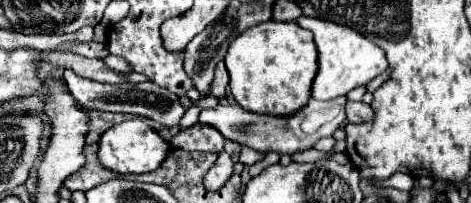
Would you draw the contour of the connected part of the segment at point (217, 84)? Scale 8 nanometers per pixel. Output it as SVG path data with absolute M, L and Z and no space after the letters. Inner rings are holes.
M219 63L219 65L217 65L217 69L215 69L215 81L213 81L213 93L215 93L215 97L221 97L221 95L225 93L227 83L229 83L227 69L225 69L225 65L223 65L223 63Z

